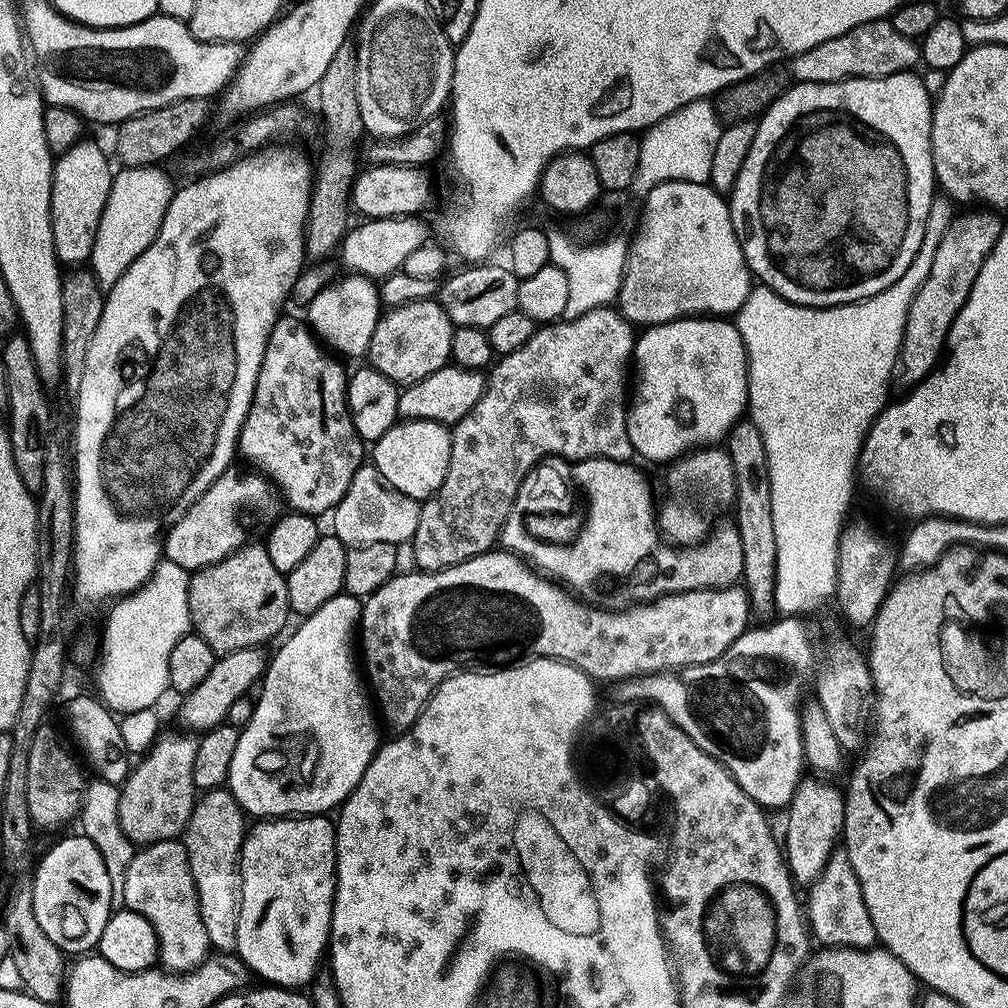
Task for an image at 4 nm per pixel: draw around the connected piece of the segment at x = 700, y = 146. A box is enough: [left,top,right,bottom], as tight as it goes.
[637,99,722,183]

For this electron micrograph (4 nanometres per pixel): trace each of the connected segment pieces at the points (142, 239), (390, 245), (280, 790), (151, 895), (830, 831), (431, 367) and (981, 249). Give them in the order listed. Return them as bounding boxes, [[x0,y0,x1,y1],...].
[[88,167,176,289],[340,215,431,280],[226,594,382,818],[124,839,209,972],[782,778,844,886],[366,298,453,386],[896,210,1006,386]]

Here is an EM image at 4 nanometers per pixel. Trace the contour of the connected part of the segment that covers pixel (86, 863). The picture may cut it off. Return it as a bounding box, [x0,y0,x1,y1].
[31,836,113,954]

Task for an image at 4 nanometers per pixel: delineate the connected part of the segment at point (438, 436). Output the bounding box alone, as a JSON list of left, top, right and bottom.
[370,419,451,502]

